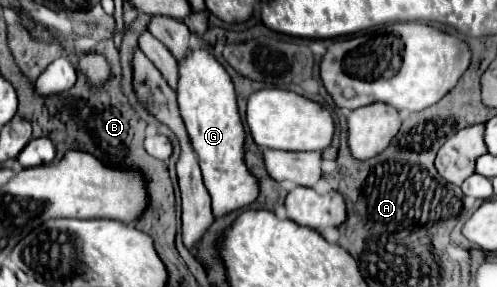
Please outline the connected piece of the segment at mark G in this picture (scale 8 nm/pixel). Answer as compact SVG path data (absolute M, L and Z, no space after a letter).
M189 50L177 60L177 102L181 118L191 136L193 150L199 156L205 186L213 200L213 216L225 216L237 208L249 206L259 196L257 180L243 162L243 124L237 112L235 90L225 68L207 50Z

